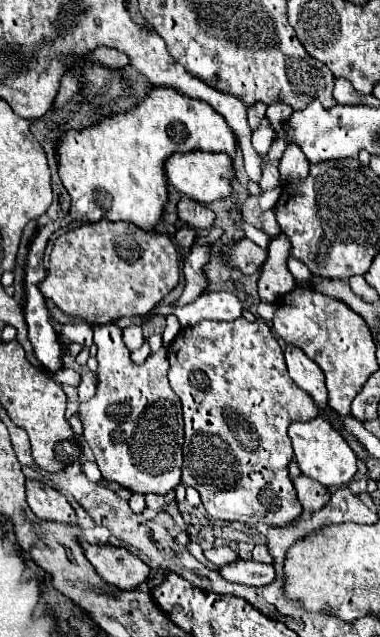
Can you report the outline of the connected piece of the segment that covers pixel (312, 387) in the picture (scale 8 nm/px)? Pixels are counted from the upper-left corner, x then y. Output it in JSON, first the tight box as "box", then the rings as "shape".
{"box":[285,346,329,410],"shape":[[[287,346],[285,360],[287,360],[287,368],[289,368],[293,382],[299,388],[303,388],[321,410],[327,410],[327,406],[329,406],[327,388],[325,388],[325,376],[321,374],[321,368],[317,368],[317,364],[313,364],[313,360],[303,356],[303,352],[293,346]]]}

